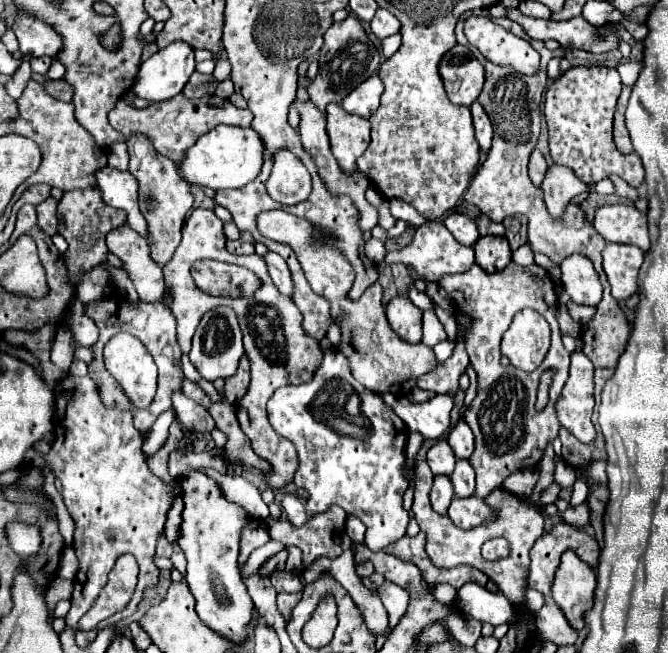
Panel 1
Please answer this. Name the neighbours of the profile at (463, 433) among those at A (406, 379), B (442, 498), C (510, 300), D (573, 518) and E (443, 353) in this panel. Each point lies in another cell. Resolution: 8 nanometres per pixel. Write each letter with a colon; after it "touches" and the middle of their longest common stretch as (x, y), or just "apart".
A: apart
B: apart
C: touches (472, 434)
D: apart
E: apart

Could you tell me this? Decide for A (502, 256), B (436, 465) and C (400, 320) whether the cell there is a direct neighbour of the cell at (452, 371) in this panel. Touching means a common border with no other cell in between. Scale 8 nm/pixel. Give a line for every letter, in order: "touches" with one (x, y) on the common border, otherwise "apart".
A: apart
B: apart
C: apart

